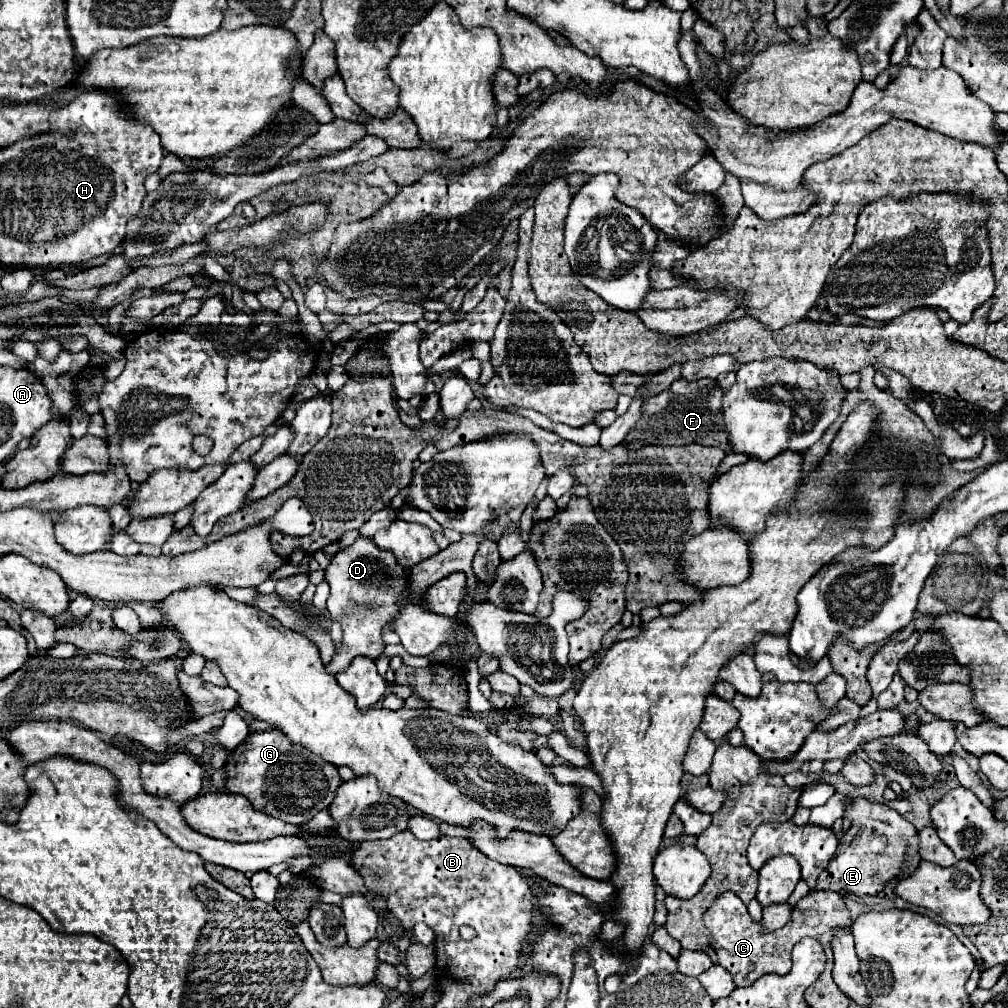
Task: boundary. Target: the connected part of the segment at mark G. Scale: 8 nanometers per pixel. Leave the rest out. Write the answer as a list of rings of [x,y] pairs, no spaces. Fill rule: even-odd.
[[[272,728],[264,732],[252,732],[226,760],[226,792],[242,794],[260,812],[274,816],[282,822],[302,826],[312,820],[320,810],[328,808],[338,784],[334,766],[306,748],[298,748],[286,740],[286,736]]]

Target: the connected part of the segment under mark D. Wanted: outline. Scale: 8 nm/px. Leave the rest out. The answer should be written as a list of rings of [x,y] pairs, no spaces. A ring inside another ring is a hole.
[[[358,538],[352,546],[342,548],[326,568],[326,580],[330,584],[330,598],[328,598],[328,612],[334,620],[342,626],[342,642],[336,648],[330,664],[326,664],[326,672],[336,674],[356,658],[368,656],[378,658],[382,654],[382,628],[392,624],[406,608],[406,604],[414,604],[426,610],[424,604],[424,590],[412,592],[410,584],[410,570],[402,568],[398,560],[394,560],[392,552],[386,552],[374,544],[372,538]]]

